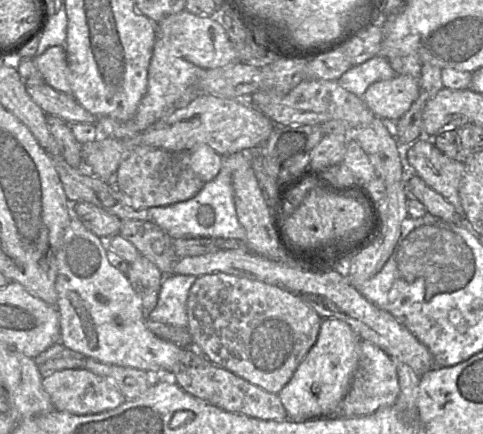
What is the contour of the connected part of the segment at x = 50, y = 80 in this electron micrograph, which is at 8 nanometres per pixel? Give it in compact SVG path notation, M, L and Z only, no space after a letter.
M63 45L49 47L41 55L34 56L33 61L45 83L59 92L72 95L68 61Z

